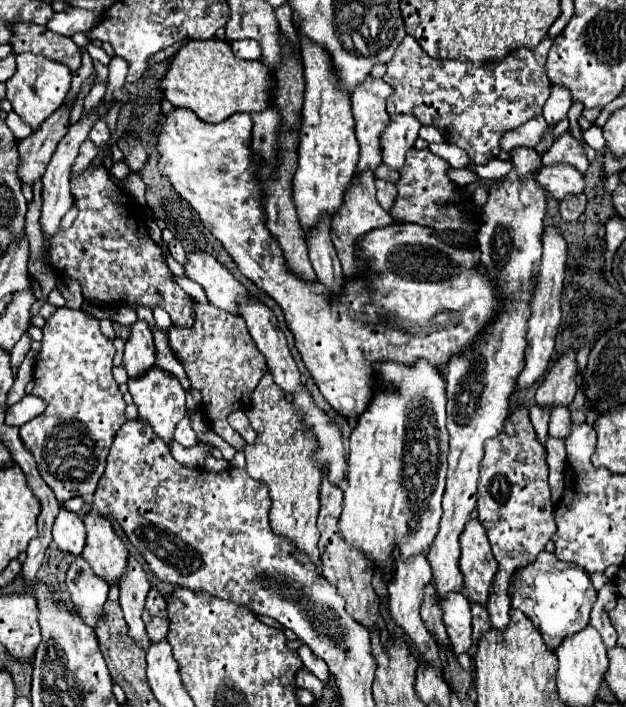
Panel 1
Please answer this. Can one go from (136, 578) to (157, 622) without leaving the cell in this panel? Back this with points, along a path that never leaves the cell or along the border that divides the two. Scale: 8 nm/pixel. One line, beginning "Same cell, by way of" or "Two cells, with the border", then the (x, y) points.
Two cells, with the border (152, 587), (149, 590), (142, 613), (146, 631), (152, 643)

